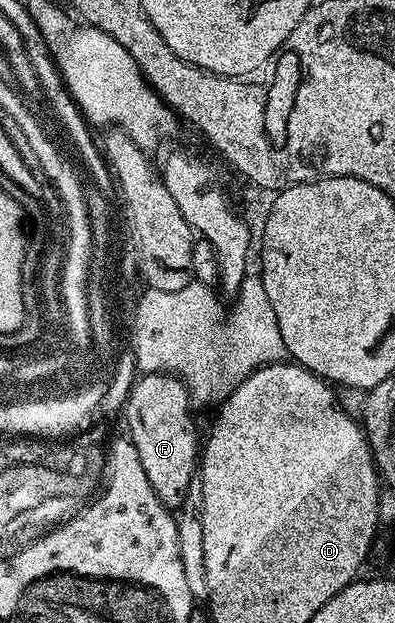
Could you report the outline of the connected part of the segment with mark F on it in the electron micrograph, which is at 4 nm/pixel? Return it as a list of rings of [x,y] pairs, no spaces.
[[[147,373],[138,376],[133,382],[123,408],[123,416],[129,424],[127,436],[135,451],[139,451],[139,463],[143,463],[143,471],[147,474],[151,487],[155,487],[155,495],[171,511],[181,508],[191,479],[199,467],[199,437],[197,441],[197,425],[189,414],[189,405],[191,406],[189,390],[180,377],[167,373]]]

